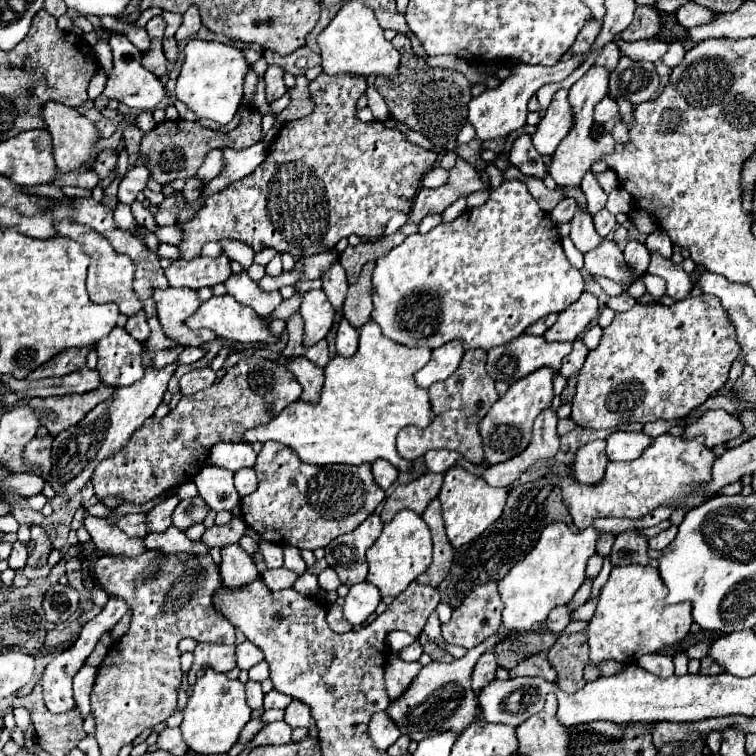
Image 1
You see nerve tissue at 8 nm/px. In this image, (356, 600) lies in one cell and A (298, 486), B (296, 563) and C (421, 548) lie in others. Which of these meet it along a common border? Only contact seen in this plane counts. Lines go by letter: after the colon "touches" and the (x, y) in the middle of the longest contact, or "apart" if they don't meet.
A: apart
B: apart
C: touches (376, 587)

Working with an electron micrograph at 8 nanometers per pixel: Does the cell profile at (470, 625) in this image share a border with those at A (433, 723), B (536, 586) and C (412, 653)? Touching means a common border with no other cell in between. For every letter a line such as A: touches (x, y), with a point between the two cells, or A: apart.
A: touches (484, 639)
B: touches (503, 605)
C: apart

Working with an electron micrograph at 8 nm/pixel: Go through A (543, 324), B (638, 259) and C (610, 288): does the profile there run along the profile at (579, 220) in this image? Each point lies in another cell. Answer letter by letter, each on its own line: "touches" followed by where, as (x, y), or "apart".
A: apart
B: apart
C: apart

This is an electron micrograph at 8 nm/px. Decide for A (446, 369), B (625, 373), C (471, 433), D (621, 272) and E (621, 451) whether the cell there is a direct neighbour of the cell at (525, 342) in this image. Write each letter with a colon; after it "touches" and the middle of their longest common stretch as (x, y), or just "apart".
A: apart
B: apart
C: touches (485, 368)
D: apart
E: apart

